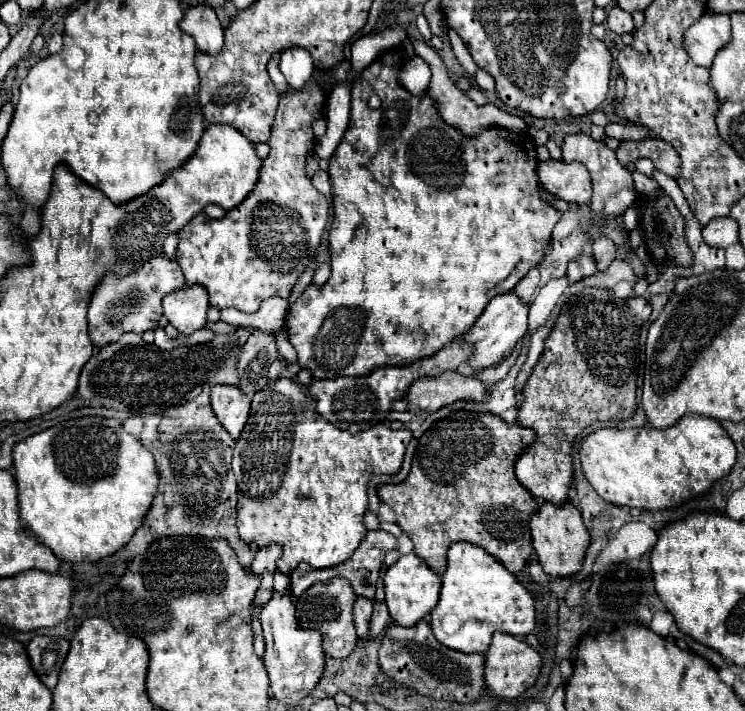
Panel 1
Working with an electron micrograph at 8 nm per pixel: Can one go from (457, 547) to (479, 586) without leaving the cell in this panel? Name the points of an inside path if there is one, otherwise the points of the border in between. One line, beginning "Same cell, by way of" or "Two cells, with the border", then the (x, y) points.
Same cell, by way of (465, 545), (467, 550)

